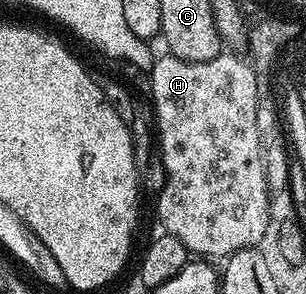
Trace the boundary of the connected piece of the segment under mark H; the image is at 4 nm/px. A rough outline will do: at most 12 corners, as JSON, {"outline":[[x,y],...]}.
{"outline":[[237,54],[152,62],[167,236],[257,246],[268,180]]}

